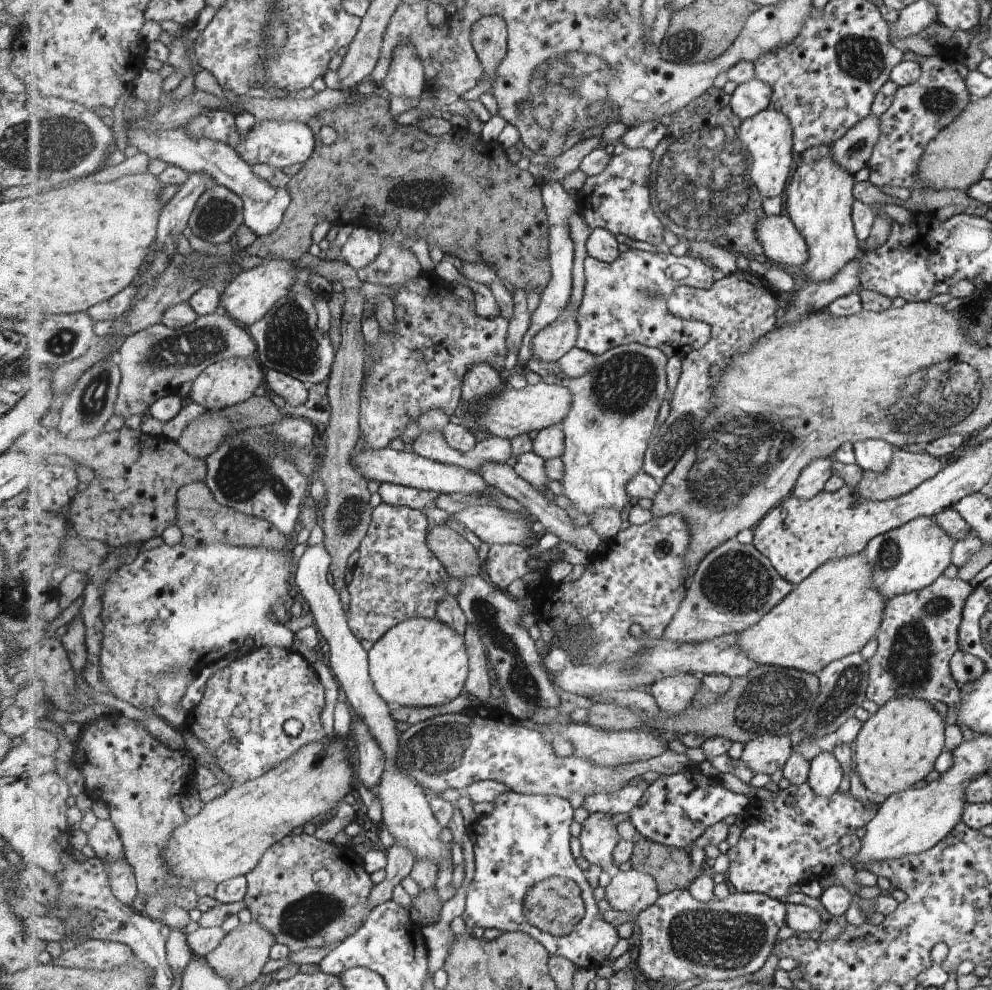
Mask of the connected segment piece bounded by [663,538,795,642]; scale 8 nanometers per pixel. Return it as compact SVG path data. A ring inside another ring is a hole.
M729 539L713 549L693 571L687 598L679 606L673 622L667 626L663 637L675 642L707 642L723 634L745 632L751 626L767 616L794 589L794 584L785 580L773 566L771 559L757 550L752 542L750 545L741 544L737 539Z

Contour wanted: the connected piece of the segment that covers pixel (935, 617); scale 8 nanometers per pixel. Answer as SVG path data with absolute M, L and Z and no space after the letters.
M941 575L939 578L936 578L931 585L925 586L925 588L921 588L921 590L897 594L893 596L893 598L887 599L887 602L885 602L884 617L881 618L880 629L877 630L876 634L877 649L869 660L870 682L868 686L868 700L872 700L877 706L884 705L885 702L892 698L899 698L899 696L915 696L915 698L923 698L923 700L927 700L927 702L931 702L931 704L933 704L933 702L941 702L947 706L945 722L949 725L957 724L959 708L957 704L960 701L961 693L959 692L959 685L953 680L953 676L951 676L951 672L949 672L949 668L947 668L947 662L949 662L949 659L953 656L955 650L957 650L957 644L955 644L957 638L955 638L955 636L957 636L957 624L959 624L959 620L963 620L961 618L961 606L964 606L964 602L972 594L972 589L968 582L958 579L957 577L949 579Z

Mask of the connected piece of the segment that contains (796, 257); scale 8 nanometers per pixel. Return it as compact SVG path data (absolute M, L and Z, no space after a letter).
M788 214L766 216L757 224L757 238L769 263L803 266L809 262L809 245Z

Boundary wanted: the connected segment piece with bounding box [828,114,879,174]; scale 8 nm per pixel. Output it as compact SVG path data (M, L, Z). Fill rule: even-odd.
M867 116L865 120L855 124L849 132L835 141L830 150L833 160L857 174L859 170L868 168L873 154L873 145L879 134L879 116Z

